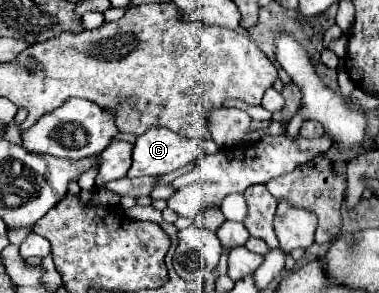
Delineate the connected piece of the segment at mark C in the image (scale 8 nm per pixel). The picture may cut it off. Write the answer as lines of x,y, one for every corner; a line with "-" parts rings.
155,126
137,136
133,148
133,164
127,176
163,176
199,156
203,156
201,140
183,138
163,126

